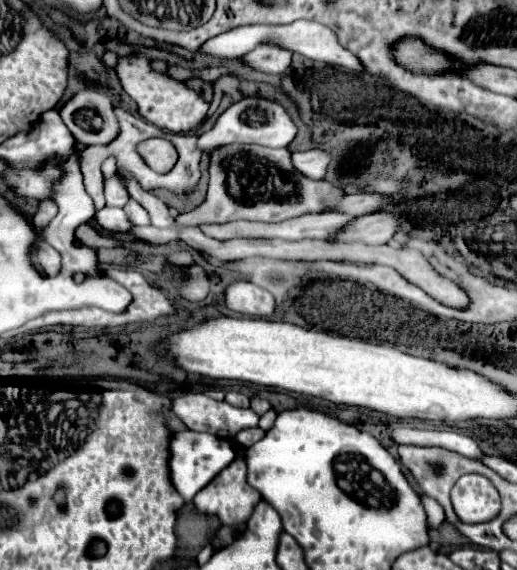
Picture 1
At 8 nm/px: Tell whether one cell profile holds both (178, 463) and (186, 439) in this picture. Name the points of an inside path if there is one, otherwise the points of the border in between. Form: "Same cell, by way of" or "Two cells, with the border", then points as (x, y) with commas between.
Same cell, by way of (188, 458)

